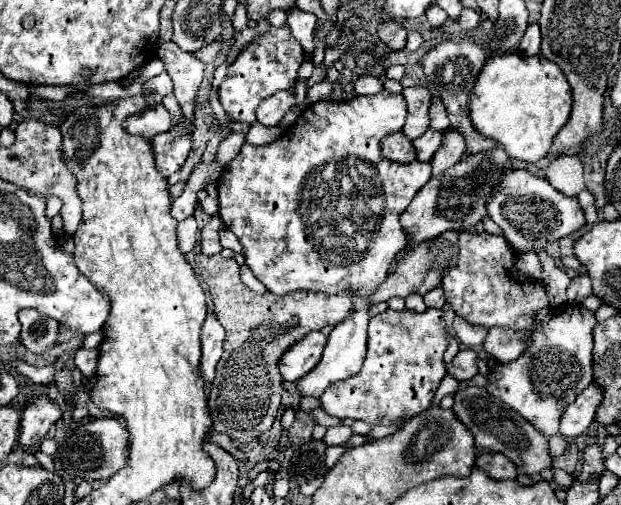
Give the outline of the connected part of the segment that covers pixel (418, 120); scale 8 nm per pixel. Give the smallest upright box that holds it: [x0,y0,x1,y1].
[403,87,431,141]

